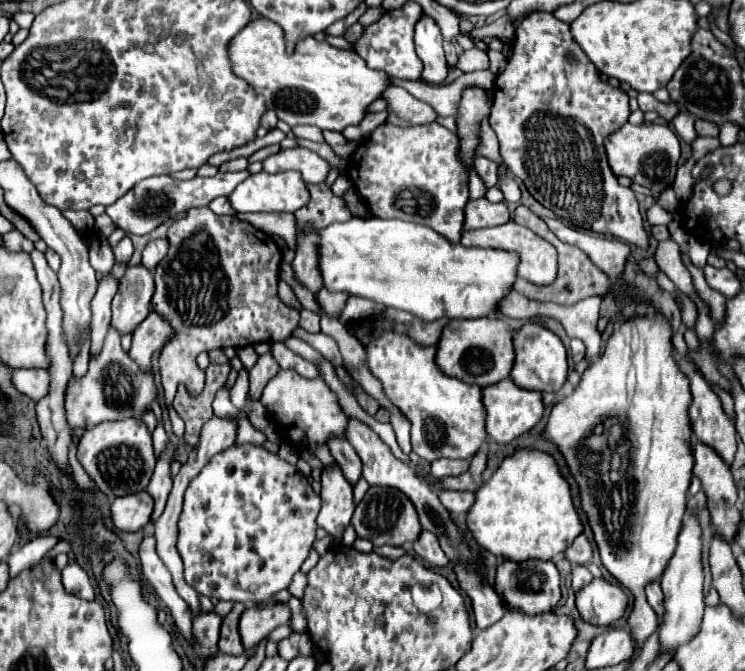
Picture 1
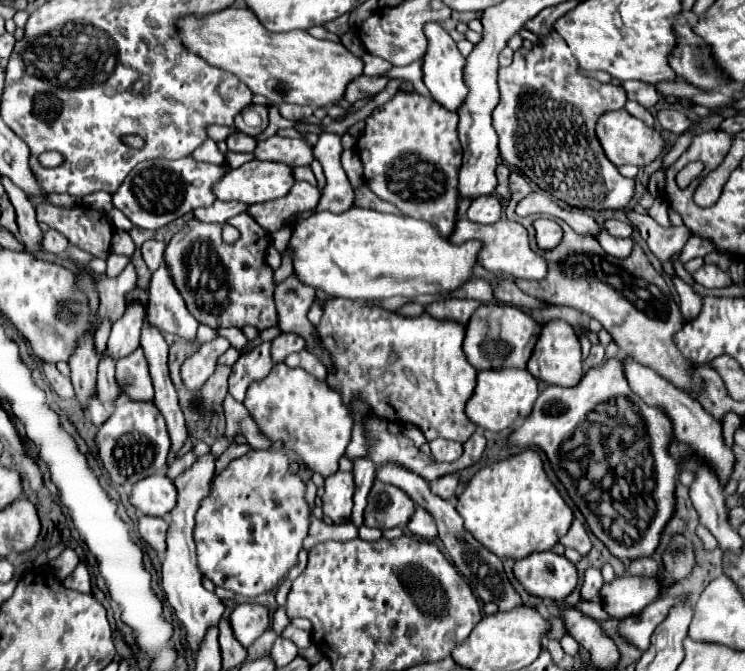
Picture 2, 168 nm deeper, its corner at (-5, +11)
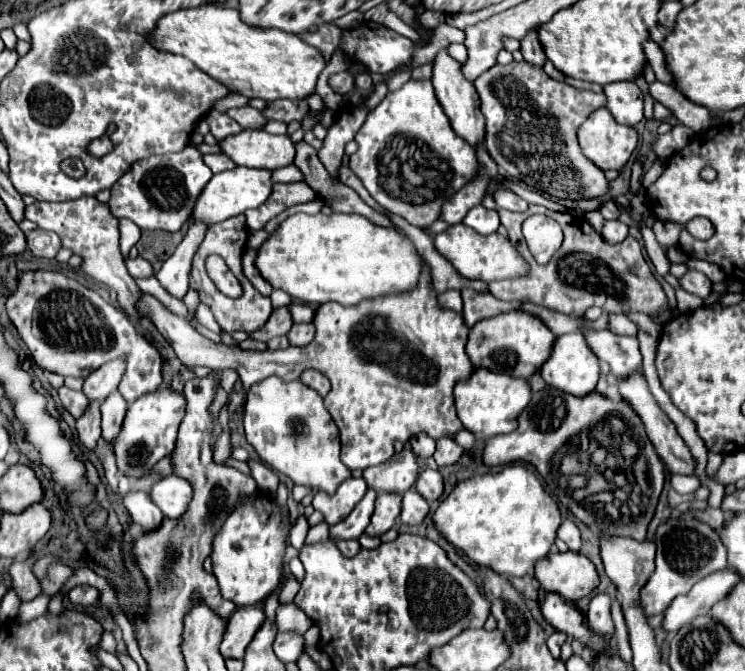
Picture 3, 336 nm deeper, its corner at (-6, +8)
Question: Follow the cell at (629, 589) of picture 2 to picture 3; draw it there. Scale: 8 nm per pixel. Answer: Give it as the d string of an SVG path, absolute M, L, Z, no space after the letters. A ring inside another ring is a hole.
M686 517L678 521L670 519L664 525L660 525L656 529L656 547L656 569L640 593L646 615L662 615L676 595L686 595L686 591L690 591L694 583L698 583L714 571L728 567L726 545L722 543L718 531L706 523L692 521ZM698 571L702 571L702 575Z

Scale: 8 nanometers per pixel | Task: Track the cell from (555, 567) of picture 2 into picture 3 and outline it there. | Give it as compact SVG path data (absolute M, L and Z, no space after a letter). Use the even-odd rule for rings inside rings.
M574 551L546 555L536 563L534 575L544 591L560 593L568 601L588 597L600 585L594 563Z

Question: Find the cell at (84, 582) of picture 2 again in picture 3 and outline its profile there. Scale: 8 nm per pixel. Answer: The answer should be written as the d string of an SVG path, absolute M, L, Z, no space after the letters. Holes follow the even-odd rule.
M78 585L78 587L70 589L68 597L70 597L72 605L80 605L80 607L90 607L90 605L96 605L100 601L98 589L94 589L90 585Z

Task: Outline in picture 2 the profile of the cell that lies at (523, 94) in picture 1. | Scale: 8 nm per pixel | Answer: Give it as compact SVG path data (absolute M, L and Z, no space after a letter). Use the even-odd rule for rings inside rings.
M549 32L549 36L541 36L539 44L535 44L531 50L519 48L511 66L499 68L499 92L501 100L493 110L493 128L499 134L499 150L507 166L519 168L541 190L573 208L597 212L625 210L625 206L635 196L635 180L619 174L617 166L607 160L595 134L599 116L611 110L621 110L625 106L627 96L621 86L601 84L589 76L583 76L565 40L561 40L557 32Z

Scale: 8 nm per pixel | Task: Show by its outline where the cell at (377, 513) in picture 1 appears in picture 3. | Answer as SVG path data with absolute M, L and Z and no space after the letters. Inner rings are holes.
M394 493L378 495L376 503L374 503L374 513L372 513L370 525L366 527L366 535L380 537L382 533L386 533L400 515L400 501L402 501L400 495L394 495Z

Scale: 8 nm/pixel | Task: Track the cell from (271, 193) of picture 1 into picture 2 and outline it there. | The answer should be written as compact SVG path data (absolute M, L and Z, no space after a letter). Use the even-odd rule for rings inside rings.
M253 160L227 172L213 192L217 200L239 200L245 204L257 204L287 196L293 188L293 168L281 162Z

